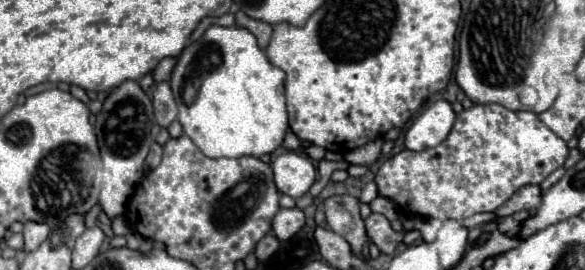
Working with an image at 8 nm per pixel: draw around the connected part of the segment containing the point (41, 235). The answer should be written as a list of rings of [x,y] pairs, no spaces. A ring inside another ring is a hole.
[[[25,223],[25,229],[23,229],[23,237],[25,237],[25,245],[23,245],[23,251],[31,253],[33,249],[37,249],[49,235],[49,227],[43,225],[43,223]]]

